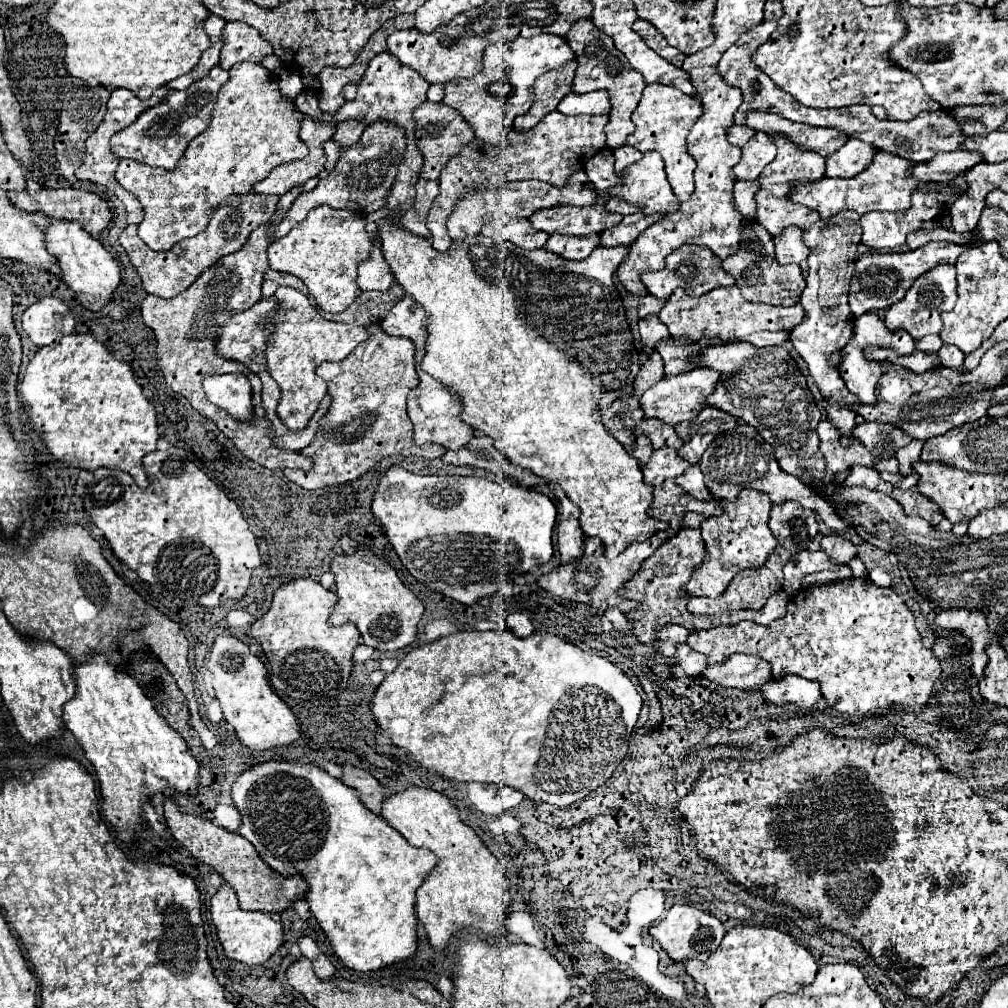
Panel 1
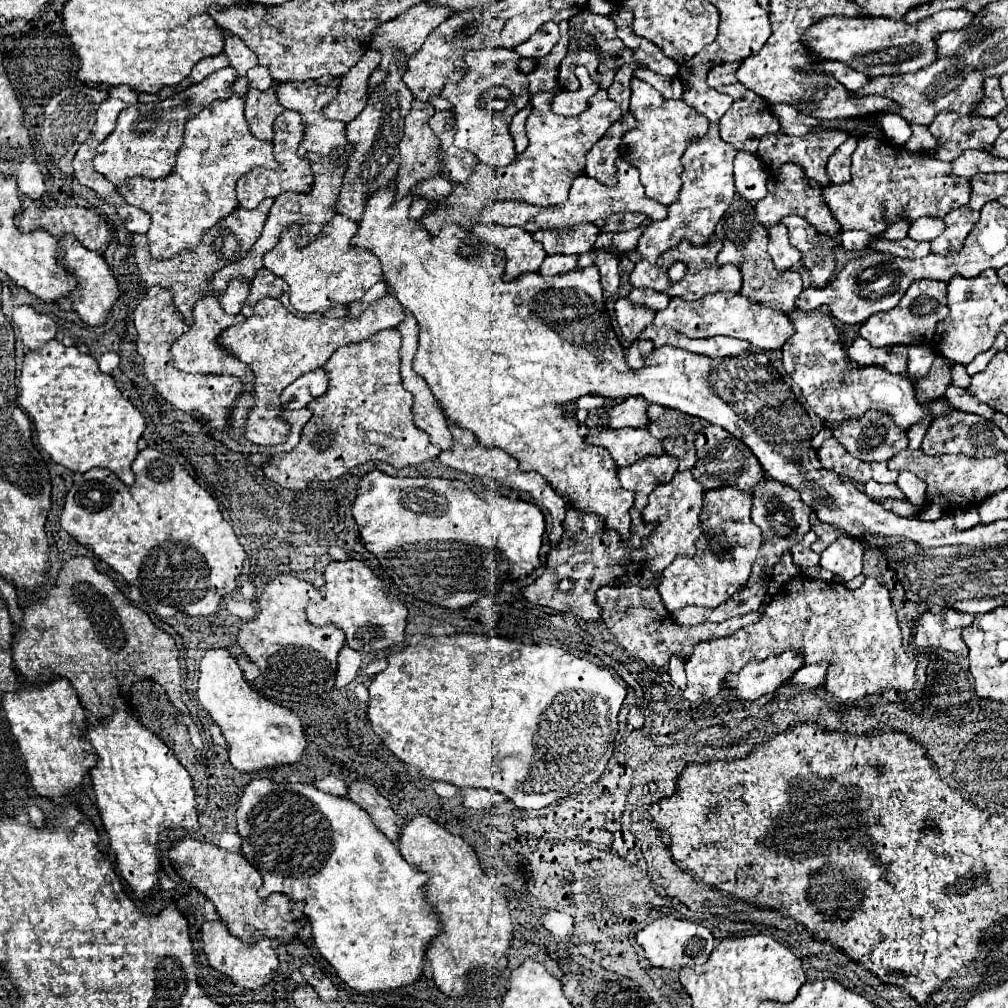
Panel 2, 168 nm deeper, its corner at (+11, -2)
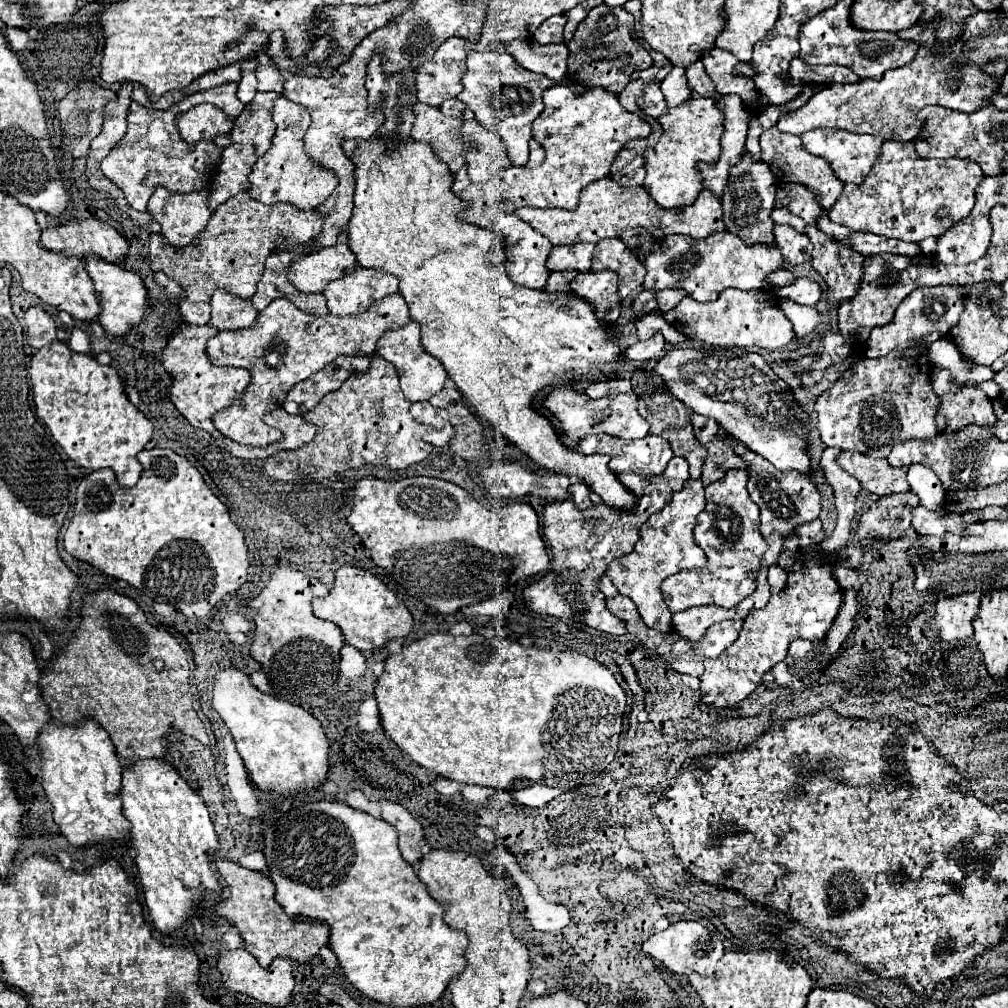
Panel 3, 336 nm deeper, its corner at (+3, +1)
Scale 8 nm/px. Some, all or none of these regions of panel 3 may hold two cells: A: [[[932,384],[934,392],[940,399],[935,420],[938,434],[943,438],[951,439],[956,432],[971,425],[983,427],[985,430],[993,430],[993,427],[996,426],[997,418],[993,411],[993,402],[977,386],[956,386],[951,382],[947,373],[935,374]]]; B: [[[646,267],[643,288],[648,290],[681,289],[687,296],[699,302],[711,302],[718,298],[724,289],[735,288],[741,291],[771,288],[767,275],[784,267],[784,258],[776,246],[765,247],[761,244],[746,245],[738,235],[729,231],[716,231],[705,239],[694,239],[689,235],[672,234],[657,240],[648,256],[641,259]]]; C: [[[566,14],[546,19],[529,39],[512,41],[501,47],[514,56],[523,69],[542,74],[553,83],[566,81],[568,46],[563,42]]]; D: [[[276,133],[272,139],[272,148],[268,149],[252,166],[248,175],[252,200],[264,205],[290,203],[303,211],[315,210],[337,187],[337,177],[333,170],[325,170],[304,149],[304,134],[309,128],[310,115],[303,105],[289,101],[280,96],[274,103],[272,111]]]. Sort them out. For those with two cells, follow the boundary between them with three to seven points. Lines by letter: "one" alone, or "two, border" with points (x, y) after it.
A: one
B: one
C: two, border (531, 37), (541, 44), (562, 42)
D: one

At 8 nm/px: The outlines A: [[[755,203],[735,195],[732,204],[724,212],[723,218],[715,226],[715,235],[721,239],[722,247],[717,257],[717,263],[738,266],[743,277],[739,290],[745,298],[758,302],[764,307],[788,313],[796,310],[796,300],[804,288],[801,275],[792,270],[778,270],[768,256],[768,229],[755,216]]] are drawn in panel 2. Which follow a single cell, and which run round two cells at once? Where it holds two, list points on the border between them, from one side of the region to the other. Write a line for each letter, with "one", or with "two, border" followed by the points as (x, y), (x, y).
A: one

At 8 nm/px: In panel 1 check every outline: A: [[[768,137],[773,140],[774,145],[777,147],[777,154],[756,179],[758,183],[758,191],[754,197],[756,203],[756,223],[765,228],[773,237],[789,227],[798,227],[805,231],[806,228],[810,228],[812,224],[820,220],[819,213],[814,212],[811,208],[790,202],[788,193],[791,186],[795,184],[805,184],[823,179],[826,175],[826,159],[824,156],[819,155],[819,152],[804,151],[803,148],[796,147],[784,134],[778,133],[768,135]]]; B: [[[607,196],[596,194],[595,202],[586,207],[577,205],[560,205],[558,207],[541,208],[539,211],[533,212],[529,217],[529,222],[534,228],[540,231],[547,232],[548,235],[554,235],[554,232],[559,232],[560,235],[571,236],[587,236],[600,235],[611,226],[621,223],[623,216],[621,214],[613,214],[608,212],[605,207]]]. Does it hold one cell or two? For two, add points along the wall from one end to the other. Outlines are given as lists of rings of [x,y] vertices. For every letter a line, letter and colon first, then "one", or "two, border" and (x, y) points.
A: one
B: one

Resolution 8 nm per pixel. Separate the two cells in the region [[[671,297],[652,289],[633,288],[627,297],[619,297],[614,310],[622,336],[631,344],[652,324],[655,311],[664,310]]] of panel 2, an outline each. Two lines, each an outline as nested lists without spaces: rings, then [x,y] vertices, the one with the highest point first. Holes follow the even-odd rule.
[[[633,288],[627,297],[632,303],[641,304],[654,311],[664,310],[671,299],[667,294],[644,288]]]
[[[619,297],[614,306],[618,327],[622,330],[622,336],[631,344],[639,339],[639,334],[652,324],[655,311],[641,304],[632,303],[628,297]]]

